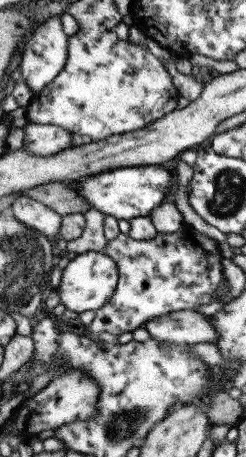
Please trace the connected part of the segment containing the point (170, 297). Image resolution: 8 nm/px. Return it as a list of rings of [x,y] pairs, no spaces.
[[[184,223],[179,231],[175,233],[158,233],[149,241],[141,241],[129,237],[128,234],[119,234],[115,239],[108,240],[104,251],[116,263],[118,269],[119,281],[115,294],[104,307],[95,311],[95,319],[88,326],[85,326],[84,332],[99,335],[103,331],[111,335],[121,335],[125,332],[133,332],[142,327],[143,323],[157,319],[161,315],[173,313],[173,311],[194,310],[200,305],[214,303],[217,287],[221,285],[221,279],[225,277],[221,260],[223,257],[219,253],[217,242],[197,232],[191,225]]]

